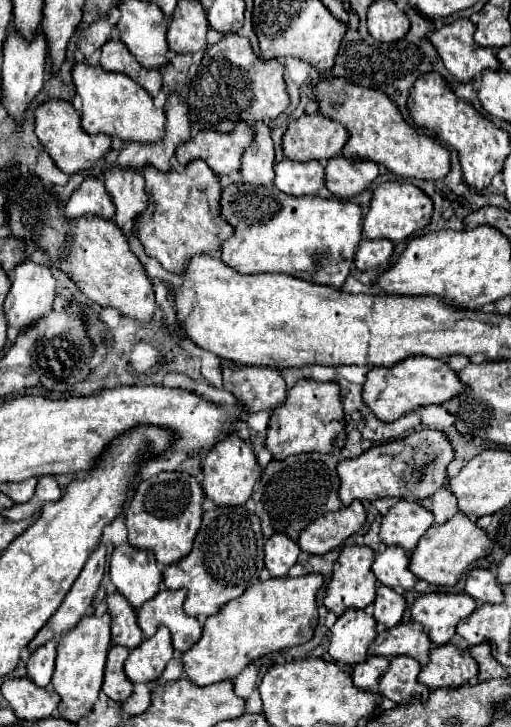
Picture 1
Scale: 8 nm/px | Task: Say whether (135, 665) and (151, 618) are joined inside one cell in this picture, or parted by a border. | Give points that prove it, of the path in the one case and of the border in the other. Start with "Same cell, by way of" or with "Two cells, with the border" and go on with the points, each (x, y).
Two cells, with the border (145, 639), (150, 639), (150, 637), (153, 637), (156, 634), (156, 631), (158, 631), (159, 626), (166, 626), (170, 630), (172, 643), (175, 650)

